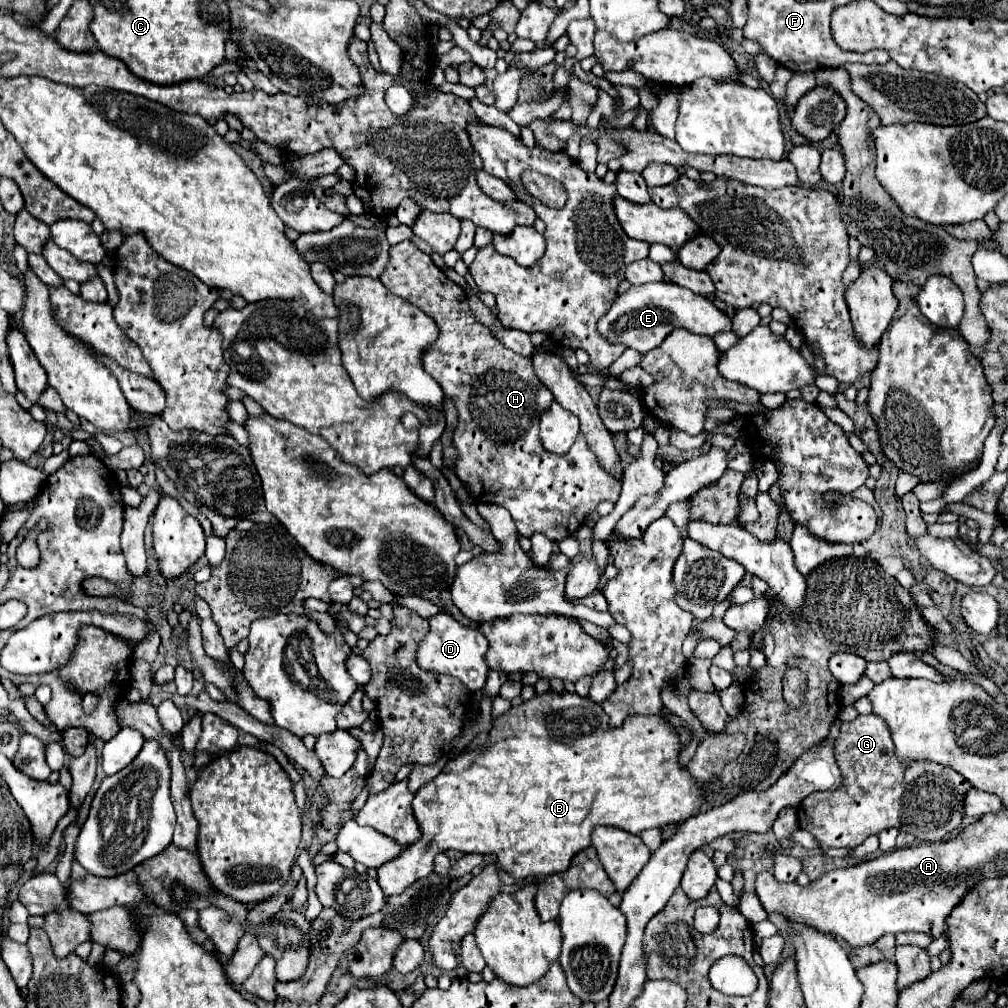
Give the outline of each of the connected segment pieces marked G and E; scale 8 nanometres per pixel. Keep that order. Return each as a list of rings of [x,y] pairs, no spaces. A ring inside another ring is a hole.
[[[869,714],[851,722],[843,722],[841,734],[835,740],[835,758],[843,776],[843,784],[831,792],[809,794],[799,806],[799,826],[821,842],[821,850],[855,848],[871,834],[879,834],[885,828],[903,828],[905,824],[907,834],[933,844],[961,824],[963,800],[971,790],[971,782],[967,782],[957,770],[931,760],[899,760],[895,756],[895,744],[891,740],[889,726],[883,718]]]
[[[651,282],[641,286],[631,286],[627,292],[619,294],[611,304],[609,312],[597,322],[597,332],[611,344],[623,344],[625,348],[637,350],[639,354],[657,348],[669,332],[675,328],[685,328],[693,334],[715,336],[717,332],[731,330],[731,318],[725,316],[711,300],[667,282]]]

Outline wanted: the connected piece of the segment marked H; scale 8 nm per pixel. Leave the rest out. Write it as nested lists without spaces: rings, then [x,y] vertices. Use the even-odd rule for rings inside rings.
[[[411,240],[391,246],[389,264],[381,274],[381,282],[391,294],[397,294],[421,308],[427,316],[435,320],[439,328],[437,340],[423,350],[421,360],[425,372],[435,378],[435,382],[457,406],[459,422],[453,432],[453,446],[459,452],[459,460],[455,460],[455,474],[463,484],[467,484],[473,504],[503,506],[511,512],[517,530],[525,538],[531,538],[535,532],[541,532],[549,540],[559,542],[567,536],[573,536],[573,532],[583,524],[585,516],[591,510],[595,510],[599,502],[617,502],[621,482],[611,478],[601,468],[599,460],[589,450],[583,433],[577,436],[569,450],[569,456],[557,456],[543,448],[539,440],[539,416],[545,410],[545,406],[553,402],[553,394],[541,384],[541,380],[533,372],[531,358],[523,358],[509,350],[505,344],[497,342],[491,330],[475,320],[473,312],[469,310],[465,290],[457,286],[453,280],[449,280],[425,252],[421,252]]]

